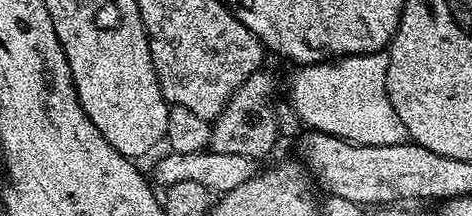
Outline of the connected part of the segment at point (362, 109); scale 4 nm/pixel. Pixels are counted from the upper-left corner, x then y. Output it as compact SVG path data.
M385 52L351 54L347 58L301 66L289 78L287 101L309 130L330 134L356 146L403 144L410 137L385 90L388 67L389 56Z

